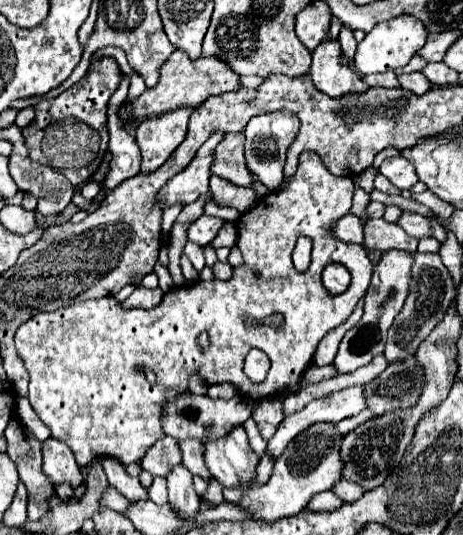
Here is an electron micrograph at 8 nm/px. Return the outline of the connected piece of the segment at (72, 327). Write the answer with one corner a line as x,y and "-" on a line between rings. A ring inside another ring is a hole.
304,151
300,155
298,171
294,173
294,177
290,177
288,185
280,191
270,191
268,195
262,195
250,211
238,217
236,245
242,251
244,265
234,267
230,279
210,279
200,281
192,287
174,287
154,309
126,309
114,297
102,297
94,301
74,303
66,309
58,309
52,313
38,313
30,321
26,321
26,325
16,331
16,349
26,363
26,369
30,371
30,405
44,421
44,425
50,427
52,437
66,443
74,451
80,467
86,467
96,455
114,457
124,465
140,463
146,451
166,435
162,429
162,407
168,401
174,401
180,393
190,391
190,375
198,375
208,385
232,383
242,395
254,401
272,397
298,385
304,369
312,363
318,341
350,317
356,303
366,295
366,289
370,285
372,261
368,257
368,249
354,243
344,243
336,239
331,231
332,225
350,212
354,191
356,187
350,177
332,175
318,157
318,153
-
300,235
312,237
314,241
312,265
306,273
298,273
290,257
292,247
296,245
296,239
-
330,263
344,265
346,269
350,269
352,275
352,285
346,293
338,297
326,293
320,281
324,267
-
274,313
284,315
284,323
280,329
244,325
244,317
248,315
254,319
264,319
-
204,331
210,339
208,349
202,349
198,345
198,337
-
254,347
264,349
264,353
268,353
272,361
268,379
264,379
262,383
250,383
250,379
242,371
244,357
-
134,365
144,365
144,373
138,373

